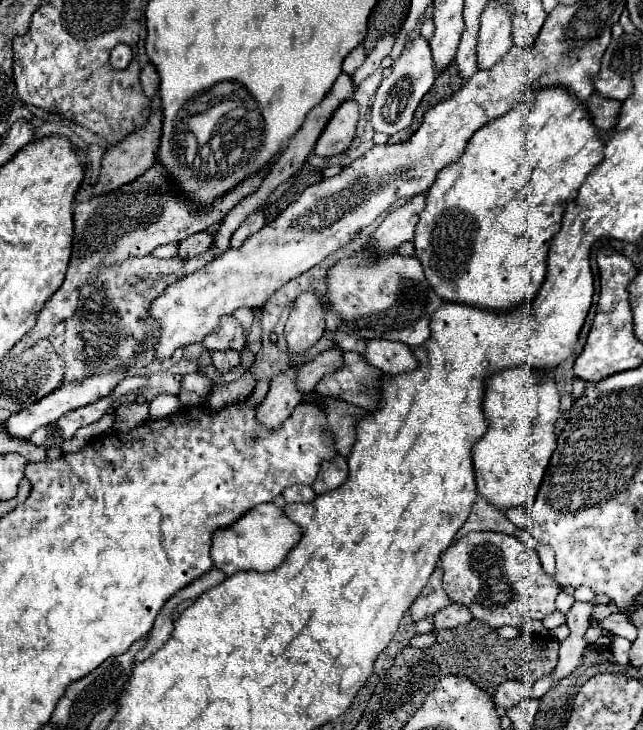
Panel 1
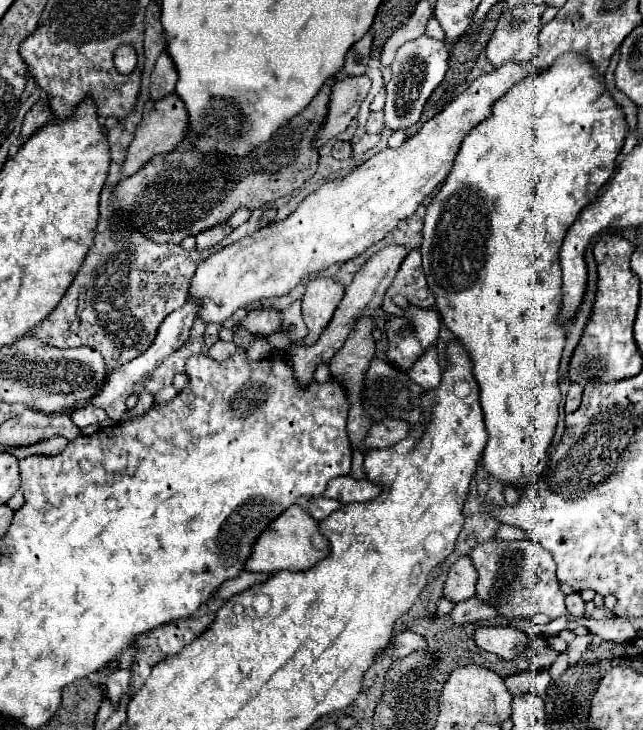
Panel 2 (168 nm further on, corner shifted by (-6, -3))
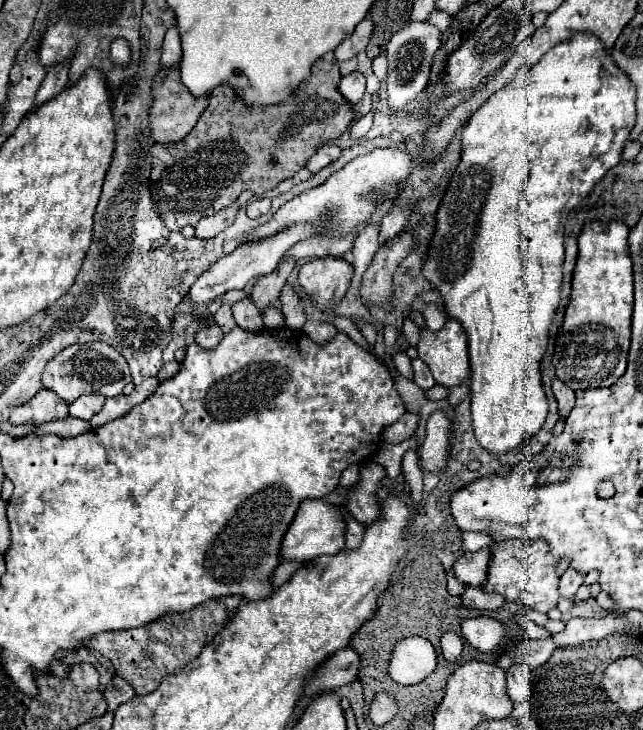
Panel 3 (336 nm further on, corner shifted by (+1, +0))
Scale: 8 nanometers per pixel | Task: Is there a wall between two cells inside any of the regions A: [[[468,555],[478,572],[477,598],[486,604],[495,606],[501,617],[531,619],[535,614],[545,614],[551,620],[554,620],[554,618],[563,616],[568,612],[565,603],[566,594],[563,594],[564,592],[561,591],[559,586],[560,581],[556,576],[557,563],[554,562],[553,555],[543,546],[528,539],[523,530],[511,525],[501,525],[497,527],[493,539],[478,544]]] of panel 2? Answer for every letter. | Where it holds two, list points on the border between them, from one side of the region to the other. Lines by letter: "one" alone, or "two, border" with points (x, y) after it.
A: two, border (494, 537), (505, 540), (526, 538)

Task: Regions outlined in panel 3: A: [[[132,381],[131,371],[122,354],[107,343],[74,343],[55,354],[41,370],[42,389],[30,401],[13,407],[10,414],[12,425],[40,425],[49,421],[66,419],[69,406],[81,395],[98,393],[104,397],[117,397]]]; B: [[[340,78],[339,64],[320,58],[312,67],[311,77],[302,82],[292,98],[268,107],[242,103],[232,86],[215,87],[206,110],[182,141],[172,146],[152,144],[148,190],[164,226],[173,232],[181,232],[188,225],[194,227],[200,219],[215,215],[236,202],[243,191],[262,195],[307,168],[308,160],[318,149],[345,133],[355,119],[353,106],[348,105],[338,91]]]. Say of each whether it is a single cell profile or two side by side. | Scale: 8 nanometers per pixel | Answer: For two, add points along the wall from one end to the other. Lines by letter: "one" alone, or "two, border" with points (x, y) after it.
A: two, border (42, 389), (45, 388), (55, 392), (68, 406)
B: one

